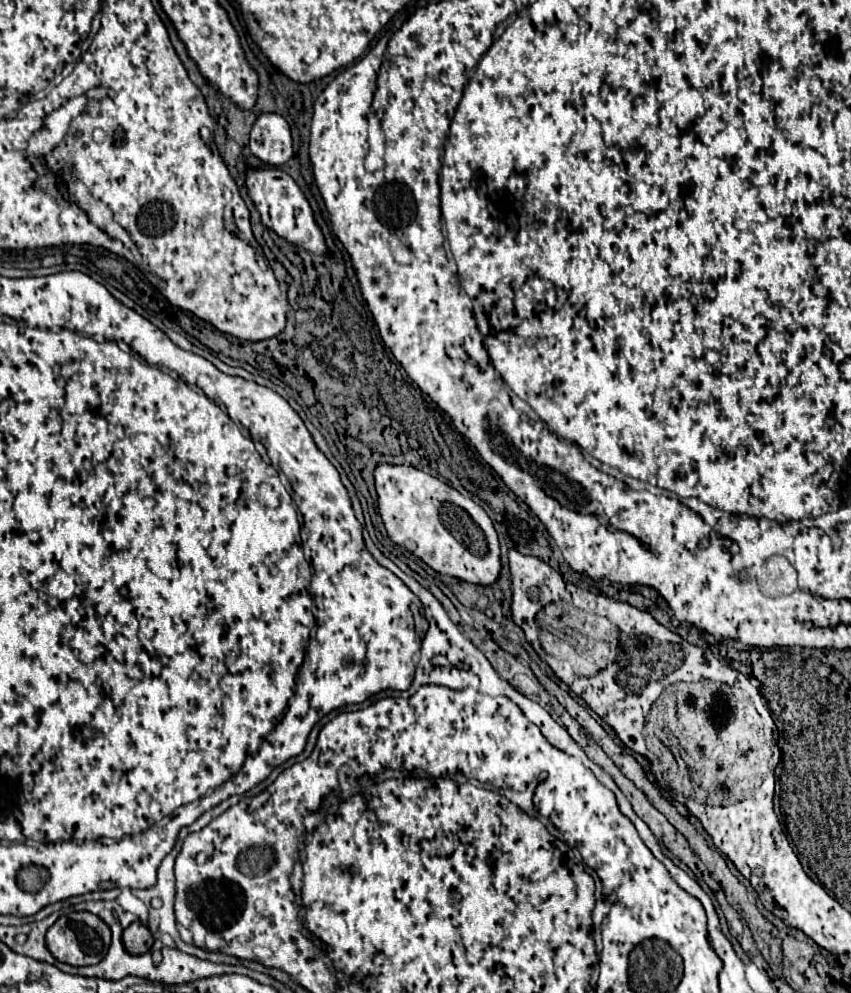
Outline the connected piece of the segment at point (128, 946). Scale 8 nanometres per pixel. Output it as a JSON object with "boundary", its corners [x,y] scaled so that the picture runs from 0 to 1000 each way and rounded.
{"boundary":[[[156,928],[152,935],[147,935],[145,939],[145,953],[152,961],[156,963],[163,963],[163,961],[170,961],[177,957],[182,945],[180,941],[175,939],[175,935],[166,928]]]}

